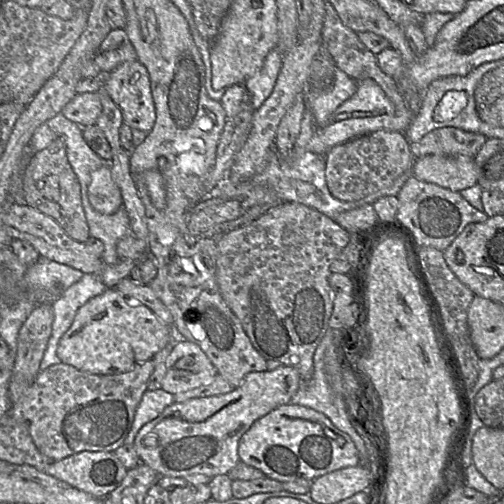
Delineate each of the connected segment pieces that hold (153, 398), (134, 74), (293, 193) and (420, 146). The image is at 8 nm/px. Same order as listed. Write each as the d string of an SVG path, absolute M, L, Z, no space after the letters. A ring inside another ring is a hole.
M162 389L147 390L136 409L132 429L125 444L133 444L137 432L148 422L157 418L162 411L174 403L174 395Z
M138 61L125 62L103 77L102 88L120 108L124 124L149 133L156 110L146 67Z
M272 148L263 171L253 176L250 180L253 183L272 189L275 194L278 195L280 201L304 204L334 219L336 215L343 211L352 210L366 204L373 204L382 197L397 196L404 183L412 175L412 169L410 169L400 175L388 187L371 193L362 199L355 201L341 201L333 197L327 187L325 167L325 155L307 152L304 155L298 155L297 157L294 157L289 153L286 158L282 158Z
M455 127L434 129L419 141L410 144L414 159L427 155L456 156L474 158L487 137L480 133L464 131Z

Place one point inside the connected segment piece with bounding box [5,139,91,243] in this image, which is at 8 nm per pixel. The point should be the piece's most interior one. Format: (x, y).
(45, 180)

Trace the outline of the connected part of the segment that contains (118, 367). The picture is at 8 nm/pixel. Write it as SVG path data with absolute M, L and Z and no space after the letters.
M110 288L78 310L71 327L59 341L57 355L61 363L91 374L124 373L172 344L172 331L173 326L162 322L147 306Z

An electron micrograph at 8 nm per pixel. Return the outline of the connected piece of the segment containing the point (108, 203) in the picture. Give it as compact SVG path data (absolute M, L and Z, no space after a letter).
M106 161L92 173L88 200L96 211L106 215L123 207L121 190L112 177L111 166Z

